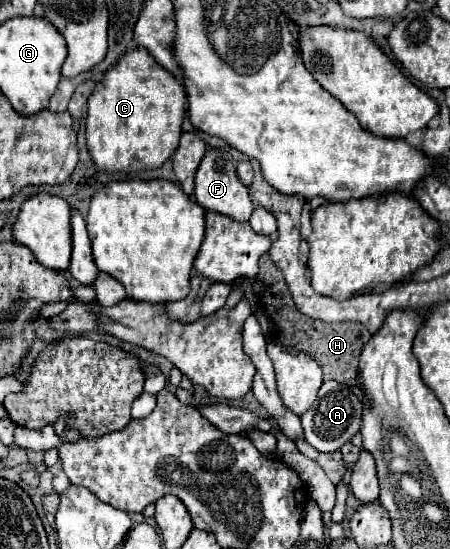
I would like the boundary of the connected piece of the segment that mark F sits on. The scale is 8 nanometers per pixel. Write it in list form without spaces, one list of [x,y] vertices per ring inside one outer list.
[[[227,147],[221,149],[209,149],[207,155],[203,157],[197,175],[195,175],[195,199],[197,203],[207,209],[207,211],[217,211],[223,213],[227,217],[231,217],[233,221],[245,223],[251,217],[253,211],[253,203],[249,199],[249,189],[245,185],[241,185],[237,173],[235,173],[235,159],[239,157],[239,153],[231,153]]]

